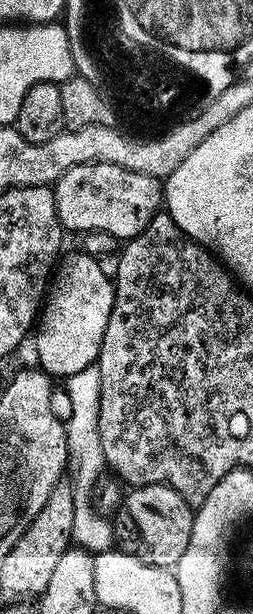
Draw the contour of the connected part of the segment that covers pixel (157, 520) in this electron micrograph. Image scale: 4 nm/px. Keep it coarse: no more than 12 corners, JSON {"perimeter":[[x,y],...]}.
{"perimeter":[[169,484],[130,487],[112,528],[120,551],[172,569],[194,509]]}

